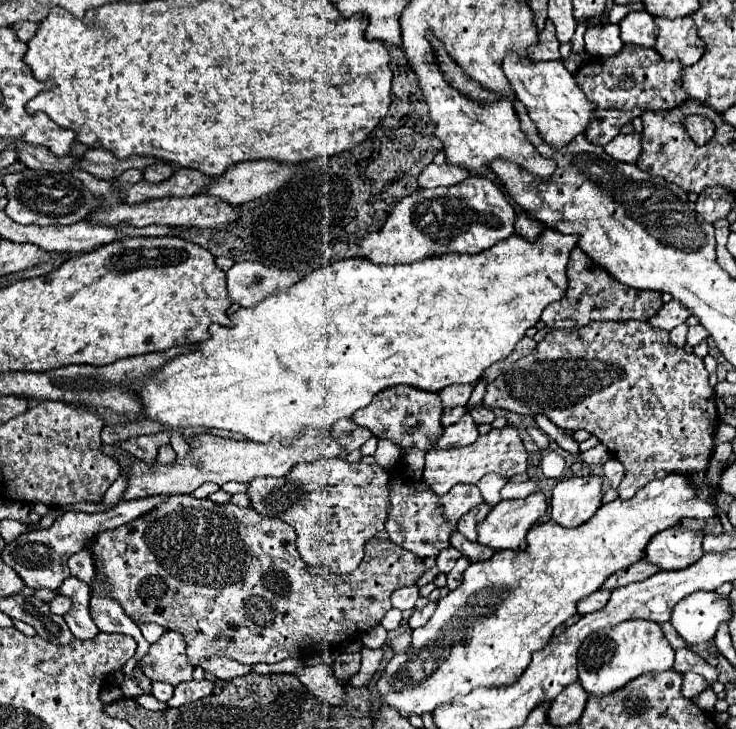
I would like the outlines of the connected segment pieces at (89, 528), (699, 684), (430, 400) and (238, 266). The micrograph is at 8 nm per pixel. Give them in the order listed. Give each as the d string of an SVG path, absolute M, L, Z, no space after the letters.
M155 495L155 497L145 497L145 499L135 499L135 501L119 501L113 509L105 511L105 513L79 513L79 511L65 511L61 513L55 523L49 529L41 529L41 531L27 531L23 535L19 535L15 541L7 543L1 557L3 561L15 569L15 573L25 581L27 587L33 589L53 589L57 591L59 585L69 577L69 567L67 567L67 559L81 551L87 541L91 537L95 537L101 531L107 529L115 529L121 527L141 515L145 515L147 511L153 511L157 505L165 503L169 499L169 495Z
M685 673L683 675L683 695L685 697L689 697L689 699L697 697L707 687L709 687L709 683L701 675L697 675L697 673Z
M398 385L389 387L365 407L365 411L357 411L351 419L359 425L365 427L373 433L377 439L389 439L393 441L401 453L407 453L411 449L421 449L429 451L437 443L437 435L441 435L443 425L441 425L441 413L443 413L443 403L438 393L429 393L416 387L408 385Z
M255 261L235 263L227 271L229 297L241 307L255 307L269 295L287 291L301 277L295 271L281 271L277 267L265 267Z

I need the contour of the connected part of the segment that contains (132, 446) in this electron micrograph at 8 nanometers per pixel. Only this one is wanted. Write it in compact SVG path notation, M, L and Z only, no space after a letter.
M161 431L161 433L155 433L155 435L141 435L141 437L121 441L121 443L117 443L117 447L127 451L133 457L145 461L145 463L153 463L157 449L163 443L169 443L169 437L171 437L169 431Z

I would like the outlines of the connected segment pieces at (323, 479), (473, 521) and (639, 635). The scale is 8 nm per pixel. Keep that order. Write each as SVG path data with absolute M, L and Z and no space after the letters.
M319 459L295 465L285 477L259 477L249 483L253 509L279 517L297 533L301 559L311 567L327 567L335 575L349 575L365 555L365 543L385 527L389 515L389 473L377 463L347 463Z
M483 501L481 507L475 507L473 511L469 511L469 515L463 515L463 517L459 519L457 531L463 533L469 541L477 541L477 521L479 521L479 515L485 517L489 511L491 511L491 507Z
M629 619L617 627L605 631L595 631L585 639L579 651L579 681L587 693L607 695L615 689L621 689L637 675L649 671L669 671L673 669L675 651L667 643L659 623L645 619Z

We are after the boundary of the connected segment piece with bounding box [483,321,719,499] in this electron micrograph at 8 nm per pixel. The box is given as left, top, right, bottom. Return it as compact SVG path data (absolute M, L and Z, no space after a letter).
M587 323L583 329L577 331L549 331L547 337L537 343L537 347L525 357L519 359L513 369L501 373L495 381L491 381L487 385L483 403L491 409L499 407L499 409L507 409L513 413L521 413L527 417L535 417L535 415L545 415L551 423L555 423L559 429L569 429L569 431L577 431L577 429L585 429L591 435L595 435L611 453L611 457L619 459L625 465L625 479L619 485L619 497L621 499L629 499L635 491L639 491L641 487L645 487L649 481L653 479L661 479L665 475L669 475L671 471L691 475L693 481L701 481L705 477L705 467L709 465L709 459L713 455L713 433L719 425L719 413L717 413L717 405L715 405L715 389L709 385L709 373L703 365L703 359L699 359L693 353L687 353L685 349L679 349L675 345L671 345L669 341L669 331L653 331L653 327L649 327L649 323Z

